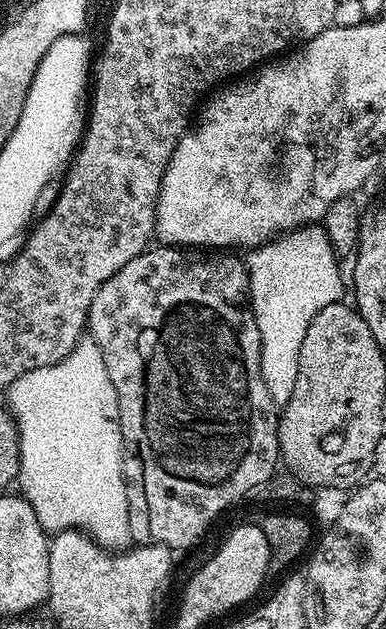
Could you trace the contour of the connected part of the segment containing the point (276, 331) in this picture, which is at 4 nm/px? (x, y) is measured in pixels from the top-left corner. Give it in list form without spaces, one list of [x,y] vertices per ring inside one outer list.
[[[320,224],[302,225],[300,229],[291,229],[288,233],[282,233],[254,248],[250,257],[247,257],[247,268],[249,271],[249,292],[251,298],[251,308],[253,310],[253,318],[259,327],[259,335],[261,336],[261,378],[267,383],[267,391],[271,395],[273,404],[278,407],[284,407],[287,399],[291,399],[291,391],[295,391],[295,379],[299,375],[299,347],[303,347],[303,335],[307,335],[307,327],[311,327],[311,319],[315,319],[315,315],[319,315],[319,311],[323,311],[323,307],[327,307],[331,303],[341,301],[341,269],[337,266],[339,254],[331,247],[331,243],[327,239],[324,228]]]

